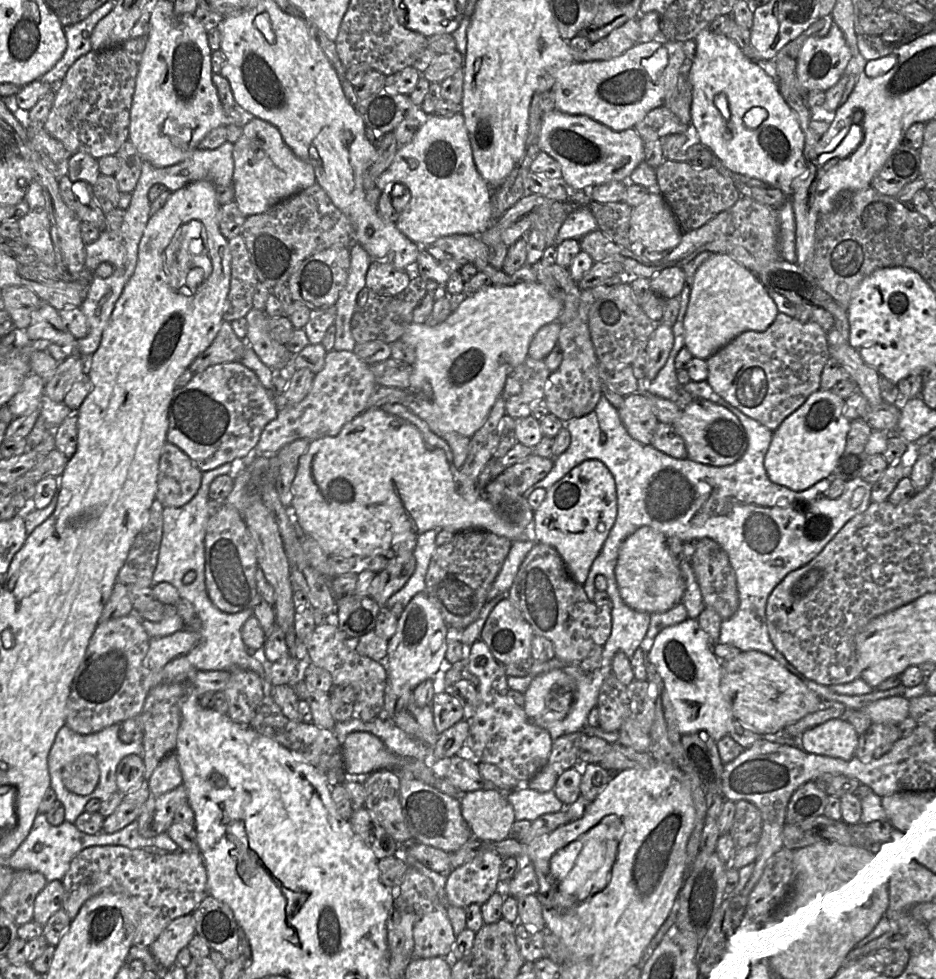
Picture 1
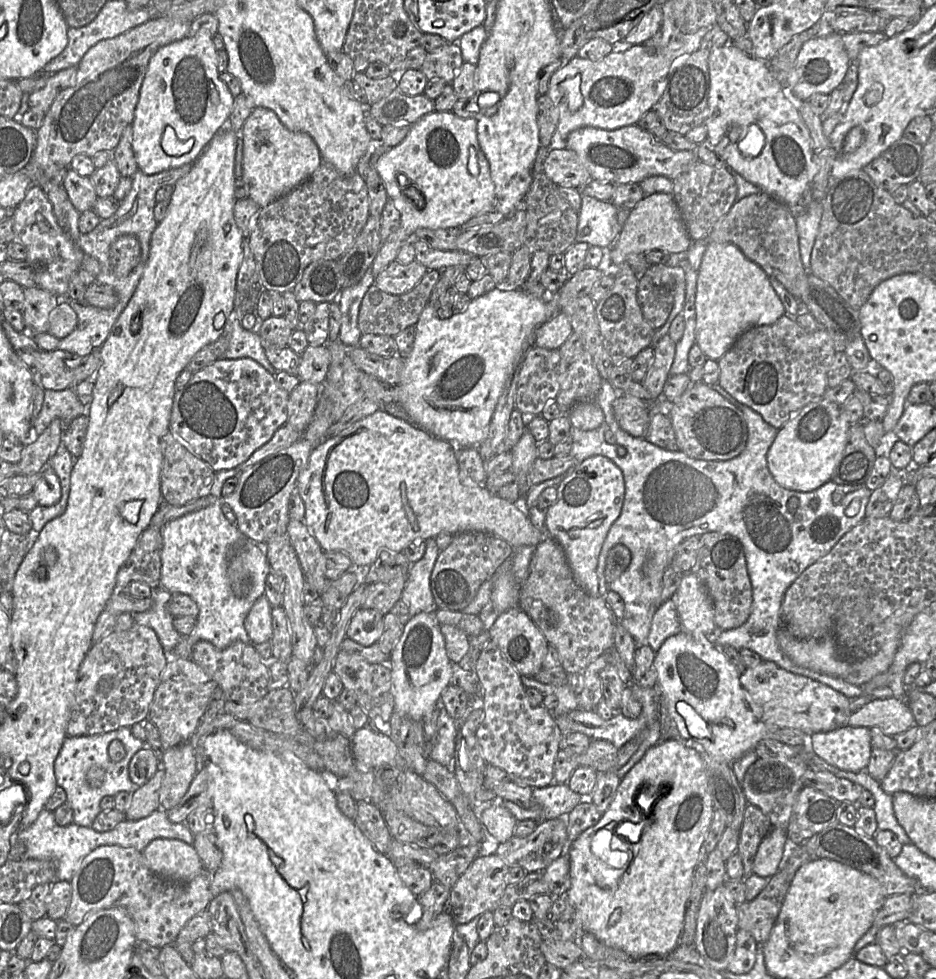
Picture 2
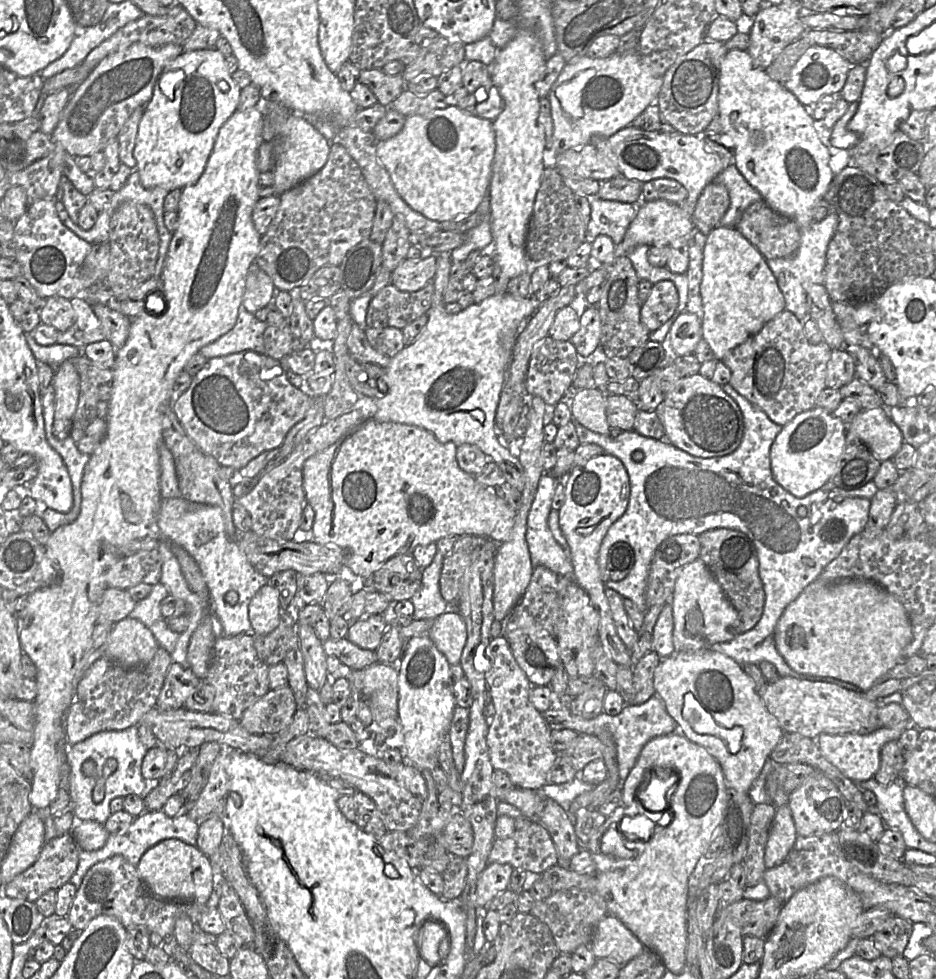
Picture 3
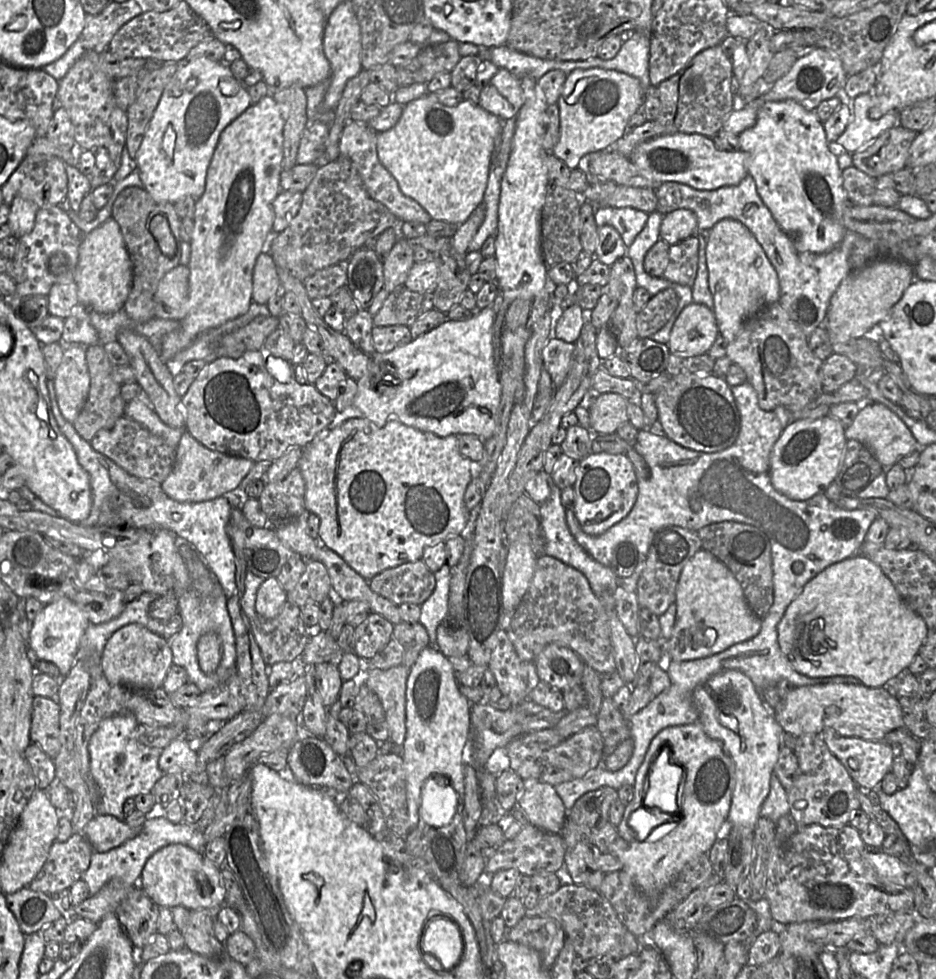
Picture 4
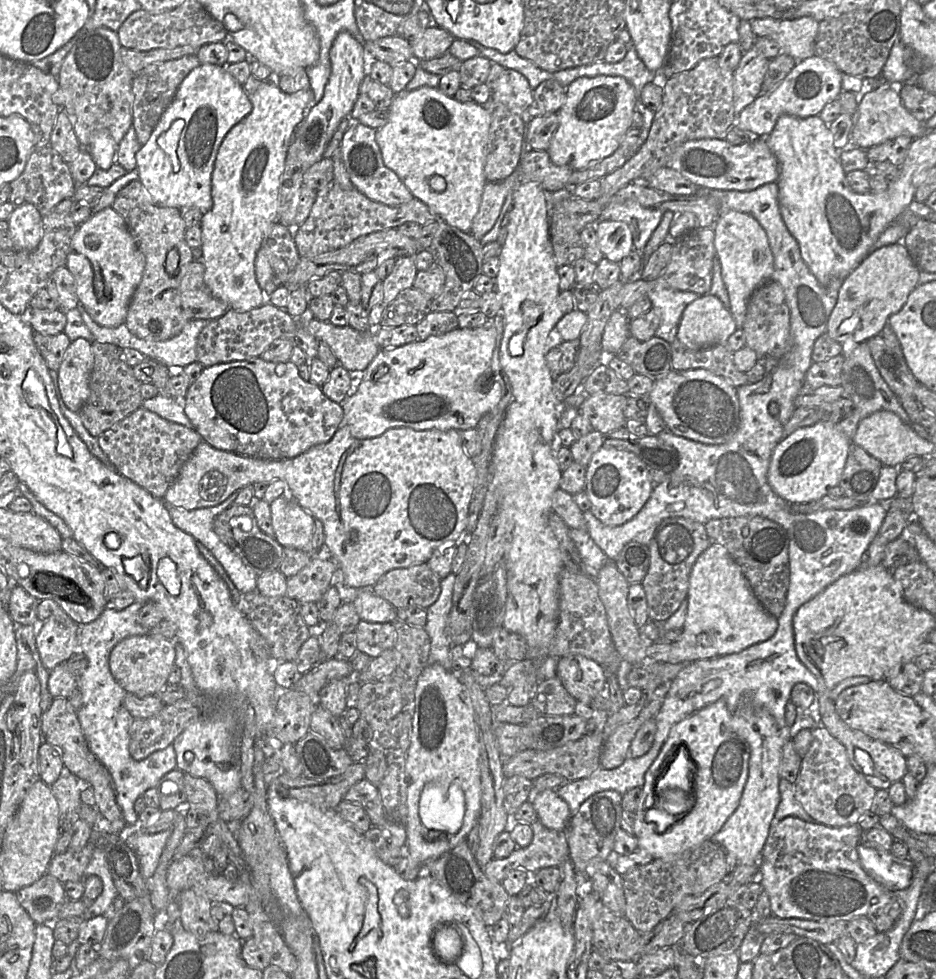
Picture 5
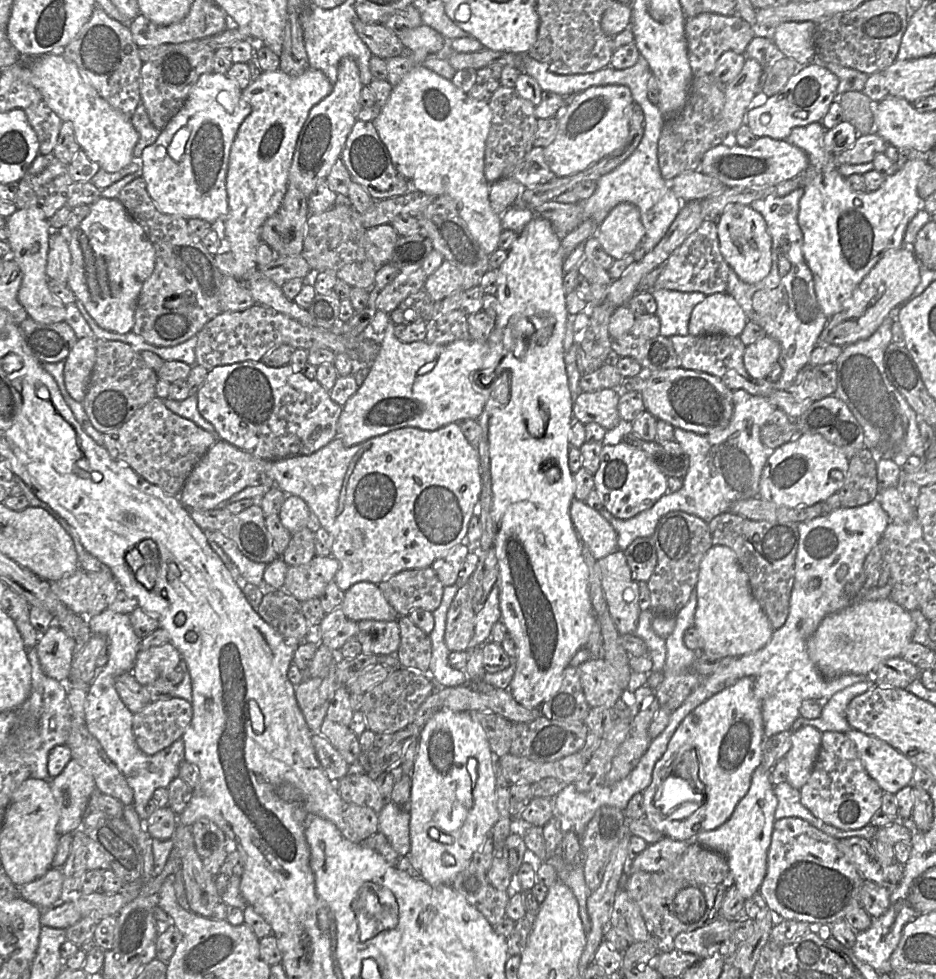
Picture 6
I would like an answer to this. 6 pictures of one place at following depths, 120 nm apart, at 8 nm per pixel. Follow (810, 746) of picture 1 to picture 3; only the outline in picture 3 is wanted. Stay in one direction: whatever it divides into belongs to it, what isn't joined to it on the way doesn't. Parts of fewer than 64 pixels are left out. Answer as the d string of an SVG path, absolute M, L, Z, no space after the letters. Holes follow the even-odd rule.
M910 719L890 727L881 727L872 733L861 734L820 734L816 745L821 754L841 773L853 782L874 778L881 763L881 748L890 741L897 741L902 732L911 726Z

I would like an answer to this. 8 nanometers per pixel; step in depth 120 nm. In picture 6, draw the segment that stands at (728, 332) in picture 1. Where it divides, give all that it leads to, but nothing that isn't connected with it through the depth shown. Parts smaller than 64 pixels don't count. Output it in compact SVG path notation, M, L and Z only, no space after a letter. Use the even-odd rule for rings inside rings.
M732 204L723 210L716 223L720 252L729 267L747 284L763 280L772 266L772 239L763 216L750 205Z

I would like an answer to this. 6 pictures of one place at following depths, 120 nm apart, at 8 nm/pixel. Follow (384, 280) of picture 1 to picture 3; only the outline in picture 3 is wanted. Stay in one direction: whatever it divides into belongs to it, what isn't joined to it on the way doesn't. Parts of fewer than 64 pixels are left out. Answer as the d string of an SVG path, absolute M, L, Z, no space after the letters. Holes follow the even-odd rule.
M434 256L424 259L406 258L391 272L391 284L400 291L418 291L434 278L436 268Z

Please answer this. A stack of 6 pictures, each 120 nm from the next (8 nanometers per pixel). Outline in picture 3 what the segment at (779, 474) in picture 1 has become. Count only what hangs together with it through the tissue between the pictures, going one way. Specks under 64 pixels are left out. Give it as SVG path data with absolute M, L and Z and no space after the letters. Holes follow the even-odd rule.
M813 407L796 415L777 434L770 447L770 466L775 481L802 498L832 482L844 451L847 425L831 412Z

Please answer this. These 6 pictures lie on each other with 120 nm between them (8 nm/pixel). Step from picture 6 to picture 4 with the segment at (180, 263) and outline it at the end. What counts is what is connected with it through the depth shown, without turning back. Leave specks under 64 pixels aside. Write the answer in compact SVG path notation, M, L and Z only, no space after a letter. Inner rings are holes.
M129 186L118 194L112 205L111 217L119 224L132 263L132 284L123 309L132 320L139 323L155 318L153 297L158 284L167 272L180 265L180 256L172 259L165 256L149 230L149 221L156 215L165 218L175 241L181 247L183 241L180 233L181 218L177 215L174 204L157 203L144 188Z

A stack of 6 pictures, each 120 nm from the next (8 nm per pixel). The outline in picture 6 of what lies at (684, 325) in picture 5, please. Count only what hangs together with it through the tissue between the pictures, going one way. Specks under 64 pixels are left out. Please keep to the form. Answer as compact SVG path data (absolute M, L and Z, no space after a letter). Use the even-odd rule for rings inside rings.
M726 292L714 293L697 304L688 323L692 336L725 334L739 336L748 319L736 300Z

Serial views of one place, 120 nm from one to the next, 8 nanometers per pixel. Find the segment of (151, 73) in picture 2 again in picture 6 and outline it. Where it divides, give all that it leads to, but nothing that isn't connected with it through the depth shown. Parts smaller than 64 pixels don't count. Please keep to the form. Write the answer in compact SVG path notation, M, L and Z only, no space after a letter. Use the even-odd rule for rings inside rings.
M217 72L202 74L180 109L160 131L156 141L145 147L141 153L141 177L145 180L147 192L157 209L168 215L185 219L199 218L211 224L223 239L223 221L229 205L226 177L231 146L241 123L251 113L250 105L242 99L242 89L226 74Z

